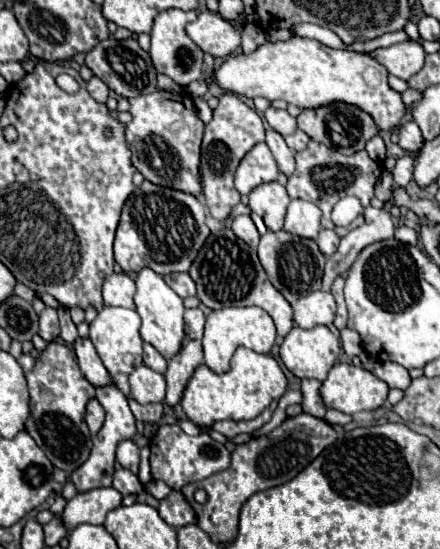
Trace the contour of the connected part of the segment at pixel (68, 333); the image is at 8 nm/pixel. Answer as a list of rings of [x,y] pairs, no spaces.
[[[59,306],[57,312],[59,312],[59,320],[61,320],[61,338],[63,338],[63,342],[67,342],[69,346],[73,346],[75,340],[77,340],[77,326],[73,324],[73,320],[71,320],[71,316],[69,316],[69,308]]]

